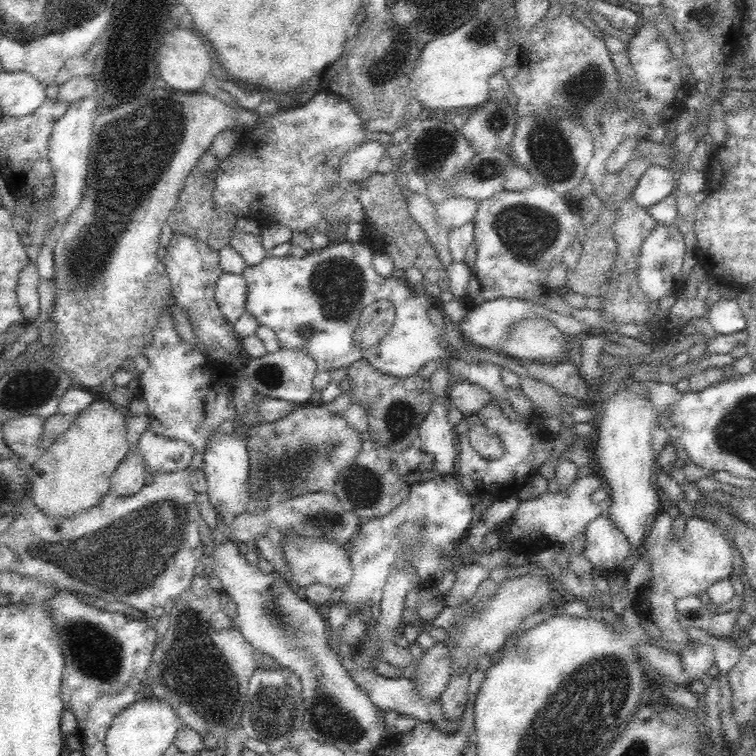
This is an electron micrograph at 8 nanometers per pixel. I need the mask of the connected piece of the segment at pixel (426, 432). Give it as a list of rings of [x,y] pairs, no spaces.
[[[436,397],[431,412],[418,427],[417,445],[434,457],[433,470],[437,475],[454,472],[454,464],[458,456],[456,439],[460,437],[457,437],[455,427],[448,421],[449,410],[449,399]]]

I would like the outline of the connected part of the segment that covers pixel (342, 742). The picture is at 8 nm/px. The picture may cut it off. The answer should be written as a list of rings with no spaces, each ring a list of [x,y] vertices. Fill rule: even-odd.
[[[235,541],[221,542],[207,555],[204,554],[198,561],[196,571],[198,576],[208,578],[213,574],[221,580],[222,592],[237,605],[237,615],[232,624],[244,634],[244,639],[252,642],[251,646],[262,652],[267,662],[272,660],[272,664],[280,664],[282,668],[292,670],[298,676],[302,685],[298,697],[302,699],[304,709],[301,729],[306,734],[320,743],[336,746],[343,753],[368,753],[379,746],[383,739],[378,726],[379,710],[372,704],[366,692],[348,675],[348,669],[342,663],[343,659],[334,655],[329,648],[329,631],[323,616],[318,613],[313,603],[297,596],[295,587],[286,575],[274,571],[266,574],[258,569],[258,565],[250,565],[238,551]]]

